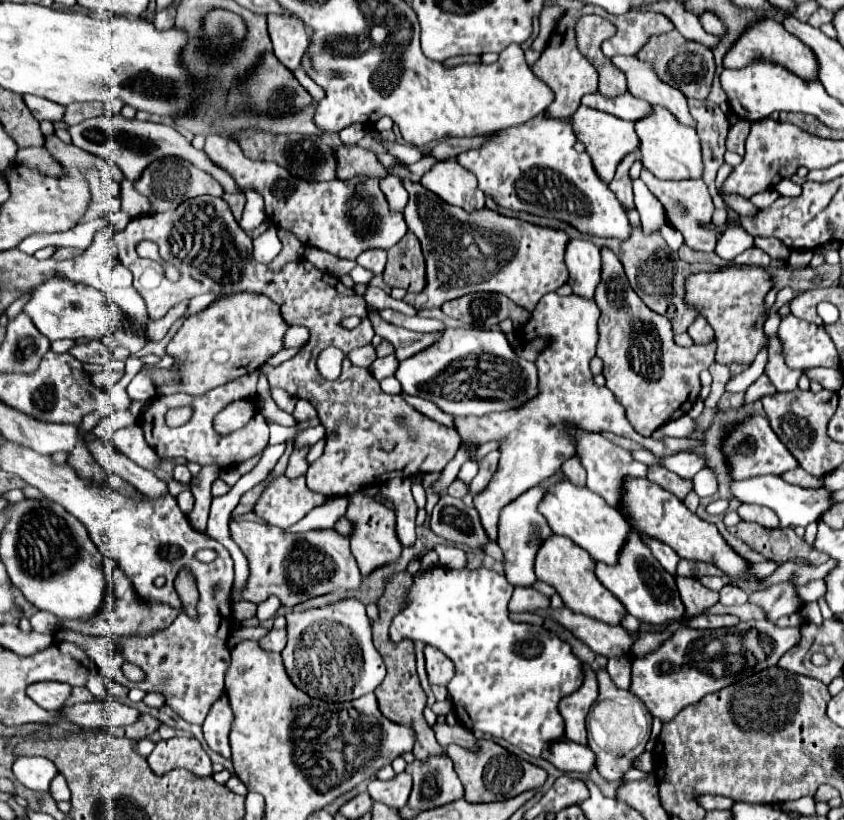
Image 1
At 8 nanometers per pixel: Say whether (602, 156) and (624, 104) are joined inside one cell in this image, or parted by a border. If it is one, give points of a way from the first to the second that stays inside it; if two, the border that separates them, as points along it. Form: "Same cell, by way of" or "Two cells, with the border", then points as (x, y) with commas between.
Two cells, with the border (582, 104), (584, 106), (591, 107), (591, 109), (602, 111), (603, 113), (615, 115), (615, 117), (619, 117), (619, 119), (632, 121), (635, 124)

